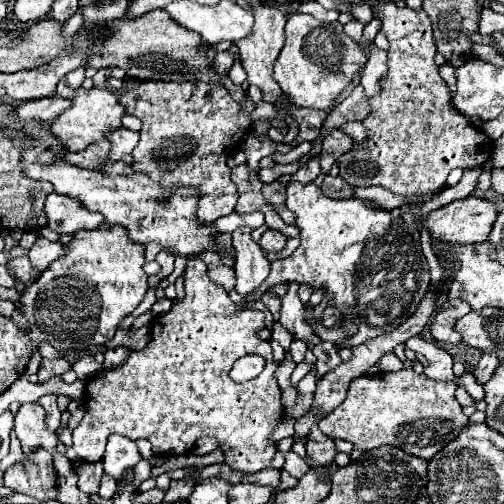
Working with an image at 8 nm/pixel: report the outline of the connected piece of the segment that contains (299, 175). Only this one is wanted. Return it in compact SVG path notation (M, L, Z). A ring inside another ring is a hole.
M313 158L307 162L307 166L301 166L297 172L293 175L283 175L279 178L283 182L283 186L287 186L289 182L297 180L301 184L307 184L307 182L313 182L317 176L319 176L319 158Z

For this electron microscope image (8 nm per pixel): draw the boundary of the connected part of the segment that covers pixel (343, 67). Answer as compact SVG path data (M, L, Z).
M311 14L289 16L285 36L285 46L275 62L275 82L289 96L291 104L329 112L337 96L363 70L367 62L363 48L343 32L341 22L323 24Z

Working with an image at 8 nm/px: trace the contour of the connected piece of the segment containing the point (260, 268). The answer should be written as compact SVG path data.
M243 226L235 230L231 236L233 236L233 246L237 250L237 256L235 256L237 286L235 290L247 296L255 292L263 284L263 280L269 276L269 260L265 258L265 252L259 248L259 244L251 240L251 228Z

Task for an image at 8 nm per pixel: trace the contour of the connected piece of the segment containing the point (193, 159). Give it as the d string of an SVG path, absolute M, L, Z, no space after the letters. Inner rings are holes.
M143 82L121 100L127 106L127 112L131 116L137 116L143 122L141 130L141 140L137 148L133 150L133 170L145 172L155 182L161 182L161 186L171 188L171 186L195 186L203 192L201 204L199 204L199 214L201 222L215 222L221 216L227 216L235 212L237 204L237 186L231 182L231 170L225 164L227 162L227 150L229 148L239 148L241 140L251 128L251 112L253 112L253 102L247 100L245 110L231 98L229 90L221 84L209 84L209 82Z

